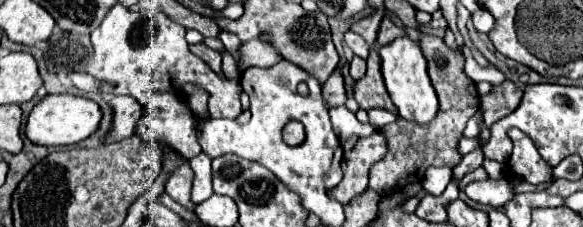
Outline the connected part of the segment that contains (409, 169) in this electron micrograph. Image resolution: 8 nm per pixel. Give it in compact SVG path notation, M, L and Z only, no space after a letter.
M419 30L419 46L427 58L429 78L439 96L439 112L429 126L419 126L415 122L397 118L393 124L387 124L383 128L383 134L387 136L389 142L389 152L381 162L377 162L371 168L371 180L369 180L369 188L375 190L377 194L393 194L407 182L423 180L425 170L429 166L449 166L449 168L457 166L463 158L457 146L463 136L465 124L479 108L475 82L463 70L465 64L463 50L453 50L443 42L443 38L435 34L425 34L421 30Z

